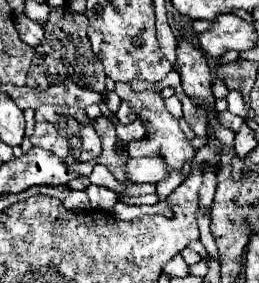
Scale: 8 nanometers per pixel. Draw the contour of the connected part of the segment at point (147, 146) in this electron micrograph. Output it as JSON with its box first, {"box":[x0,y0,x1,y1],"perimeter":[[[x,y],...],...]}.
{"box":[116,82,220,202],"perimeter":[[[116,82],[116,94],[124,100],[124,102],[130,102],[132,106],[138,106],[138,118],[140,120],[146,120],[148,122],[148,134],[146,134],[146,140],[138,140],[134,142],[134,148],[130,148],[130,156],[132,158],[138,158],[138,156],[162,156],[166,160],[166,166],[168,166],[168,176],[164,180],[160,180],[156,184],[156,196],[158,196],[158,202],[166,200],[170,196],[172,190],[176,190],[194,170],[198,172],[206,172],[206,170],[214,170],[218,172],[220,166],[218,164],[208,164],[208,162],[194,162],[194,156],[196,156],[196,148],[190,146],[190,140],[184,136],[184,132],[180,130],[180,124],[176,118],[172,118],[172,114],[166,110],[166,104],[164,104],[164,98],[160,94],[160,90],[144,90],[144,92],[134,92],[130,82]]]}

